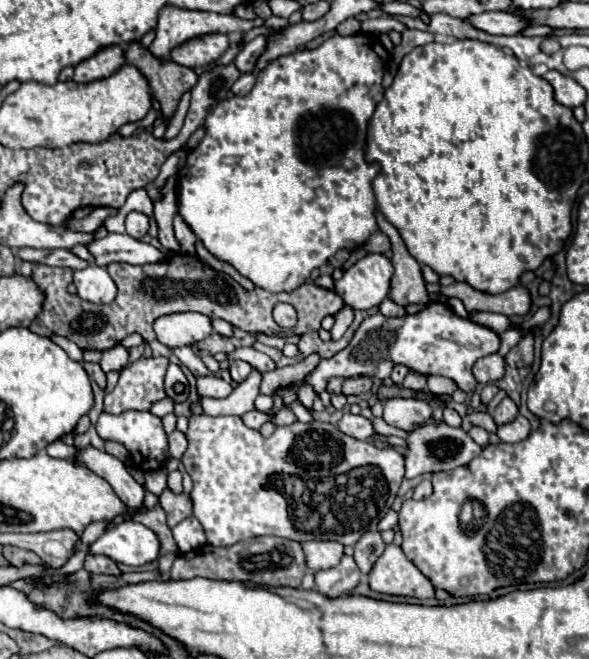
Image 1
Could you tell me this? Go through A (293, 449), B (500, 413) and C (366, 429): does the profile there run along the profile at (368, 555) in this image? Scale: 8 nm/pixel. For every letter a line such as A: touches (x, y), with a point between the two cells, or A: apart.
A: touches (364, 533)
B: apart
C: apart

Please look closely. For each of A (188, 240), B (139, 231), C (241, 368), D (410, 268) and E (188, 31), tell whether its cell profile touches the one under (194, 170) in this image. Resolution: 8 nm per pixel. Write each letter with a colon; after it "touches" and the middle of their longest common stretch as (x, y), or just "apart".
A: touches (188, 224)
B: apart
C: apart
D: touches (376, 220)
E: apart

